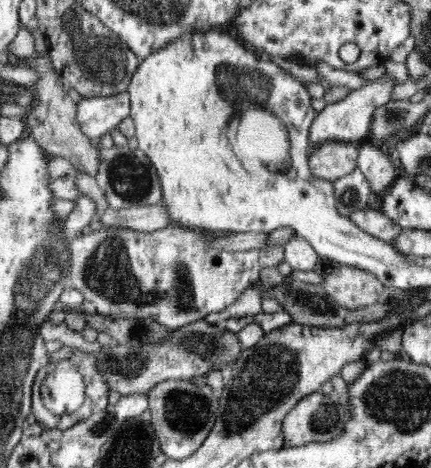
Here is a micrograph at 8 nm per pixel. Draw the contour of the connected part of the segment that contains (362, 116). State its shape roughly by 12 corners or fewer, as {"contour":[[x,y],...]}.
{"contour":[[384,74],[316,113],[311,149],[368,137],[397,80]]}

